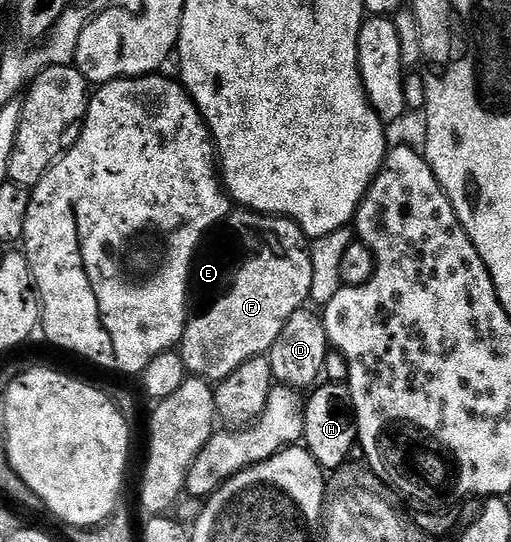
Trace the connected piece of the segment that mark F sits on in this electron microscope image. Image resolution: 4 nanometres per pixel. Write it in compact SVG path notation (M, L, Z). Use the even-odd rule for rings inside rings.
M251 210L243 215L247 236L258 254L256 263L245 267L235 287L191 321L178 345L187 371L209 382L225 380L243 364L269 353L287 320L305 307L312 295L312 249L299 224L283 216L265 216Z

